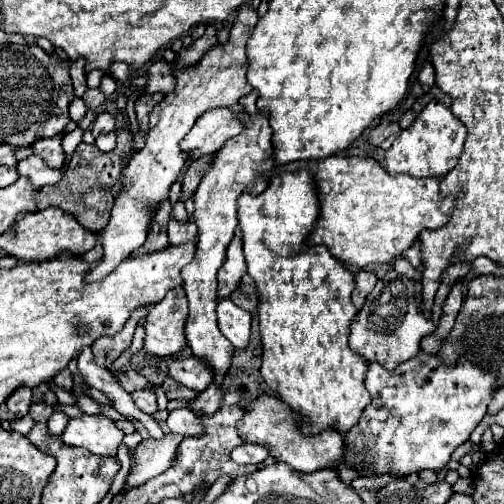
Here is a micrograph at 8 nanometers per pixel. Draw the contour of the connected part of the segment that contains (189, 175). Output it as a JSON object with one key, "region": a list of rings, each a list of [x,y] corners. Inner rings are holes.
{"region":[[[208,154],[208,156],[202,156],[202,158],[192,160],[192,162],[188,164],[188,170],[186,170],[184,178],[182,178],[182,200],[188,200],[188,198],[194,194],[200,178],[202,178],[204,170],[210,166],[212,158],[214,158],[214,156]]]}

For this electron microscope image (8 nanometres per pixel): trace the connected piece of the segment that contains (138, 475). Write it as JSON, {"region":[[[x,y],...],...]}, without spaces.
{"region":[[[168,432],[162,440],[154,440],[154,438],[142,440],[134,450],[136,464],[132,466],[126,478],[126,484],[134,488],[168,470],[178,454],[180,442],[182,442],[182,436],[174,432]]]}

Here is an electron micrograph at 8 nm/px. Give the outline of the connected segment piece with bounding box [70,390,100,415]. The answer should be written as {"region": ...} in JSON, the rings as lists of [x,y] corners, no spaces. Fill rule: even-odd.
{"region":[[[71,390],[70,393],[76,397],[77,399],[76,406],[81,408],[83,412],[92,414],[92,415],[100,414],[100,405],[94,399],[86,395],[84,396],[81,394],[77,394],[73,390]]]}

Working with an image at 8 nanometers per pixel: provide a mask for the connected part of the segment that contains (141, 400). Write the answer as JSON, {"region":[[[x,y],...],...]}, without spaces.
{"region":[[[138,390],[138,392],[132,392],[132,398],[136,402],[136,406],[146,412],[146,414],[154,414],[158,412],[158,404],[156,404],[156,396],[152,390]]]}

